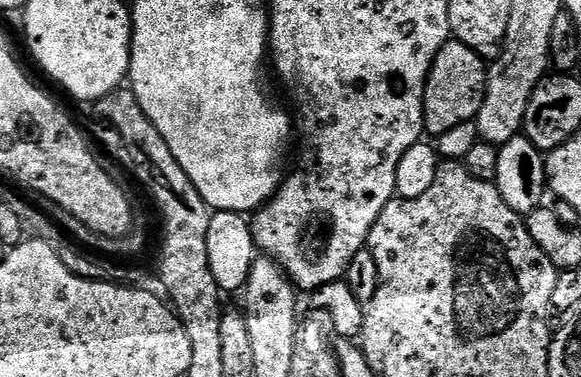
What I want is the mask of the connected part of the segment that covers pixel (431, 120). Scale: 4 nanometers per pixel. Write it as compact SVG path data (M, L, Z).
M450 40L438 52L428 73L424 89L424 129L430 135L439 136L458 128L458 124L473 121L484 103L488 83L488 66L466 44Z

